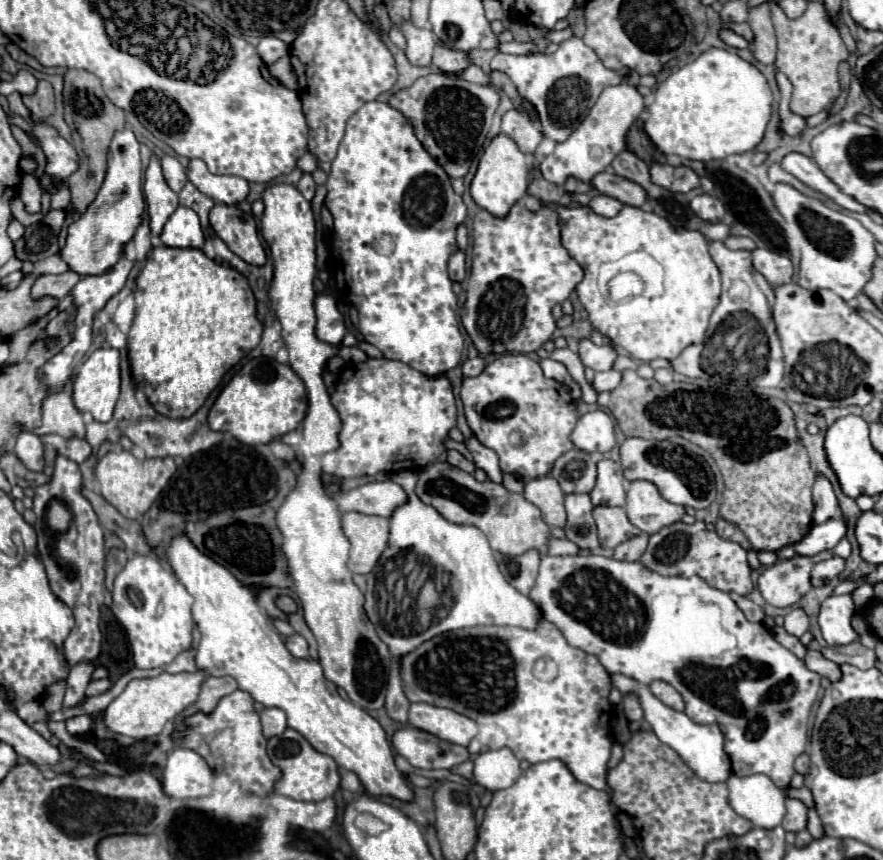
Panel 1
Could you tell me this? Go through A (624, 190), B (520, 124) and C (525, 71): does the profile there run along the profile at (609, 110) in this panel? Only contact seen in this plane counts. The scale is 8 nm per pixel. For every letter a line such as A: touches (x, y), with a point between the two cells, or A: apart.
A: touches (598, 173)
B: touches (537, 147)
C: touches (590, 110)

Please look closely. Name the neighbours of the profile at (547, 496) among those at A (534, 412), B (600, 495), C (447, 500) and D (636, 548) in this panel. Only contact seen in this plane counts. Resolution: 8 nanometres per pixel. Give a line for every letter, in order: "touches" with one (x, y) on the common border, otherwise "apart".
A: touches (537, 477)
B: apart
C: touches (538, 509)
D: apart

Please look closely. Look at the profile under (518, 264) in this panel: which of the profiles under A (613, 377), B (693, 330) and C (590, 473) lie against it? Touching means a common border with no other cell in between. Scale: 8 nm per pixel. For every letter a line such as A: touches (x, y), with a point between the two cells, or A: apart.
A: apart
B: touches (568, 251)
C: apart

